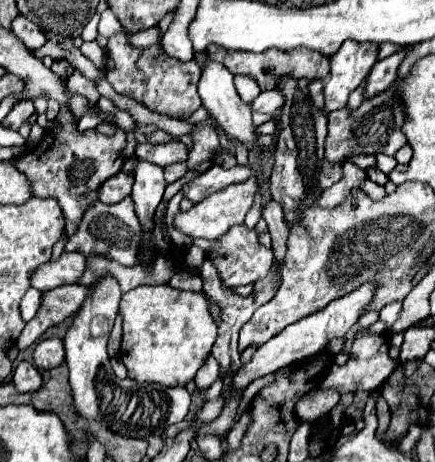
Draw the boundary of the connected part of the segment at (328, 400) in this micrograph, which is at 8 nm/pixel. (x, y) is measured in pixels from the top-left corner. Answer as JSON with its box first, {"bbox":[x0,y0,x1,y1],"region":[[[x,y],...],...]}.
{"bbox":[297,389,341,423],"region":[[[317,389],[309,399],[301,399],[297,403],[297,417],[309,423],[315,423],[319,417],[327,415],[341,399],[341,393],[335,389]]]}

